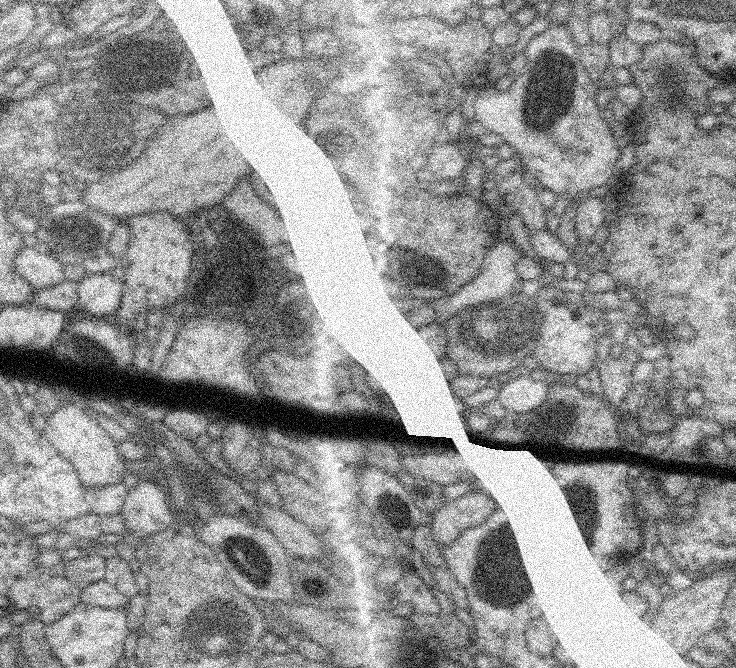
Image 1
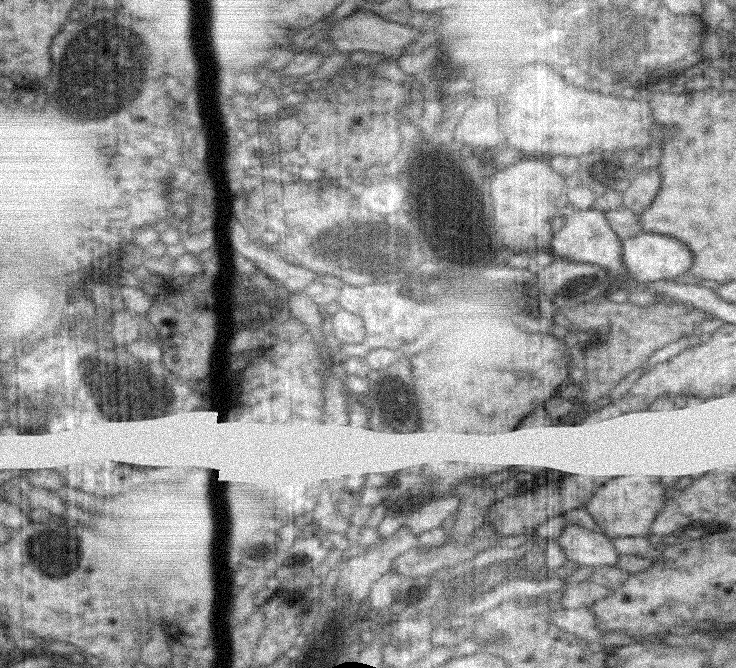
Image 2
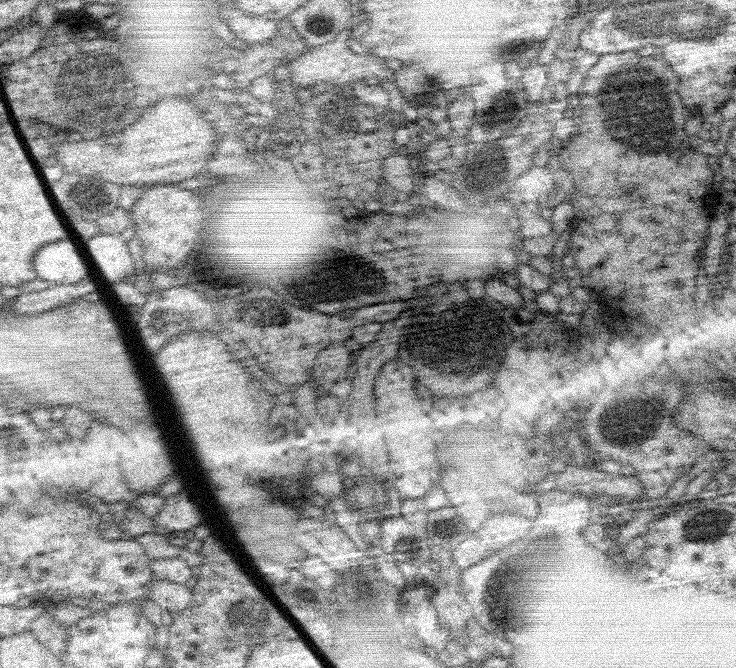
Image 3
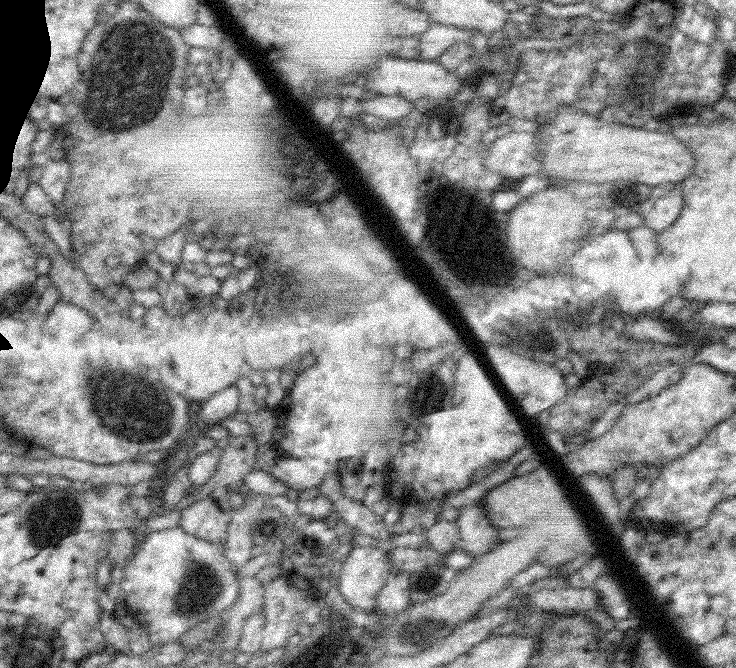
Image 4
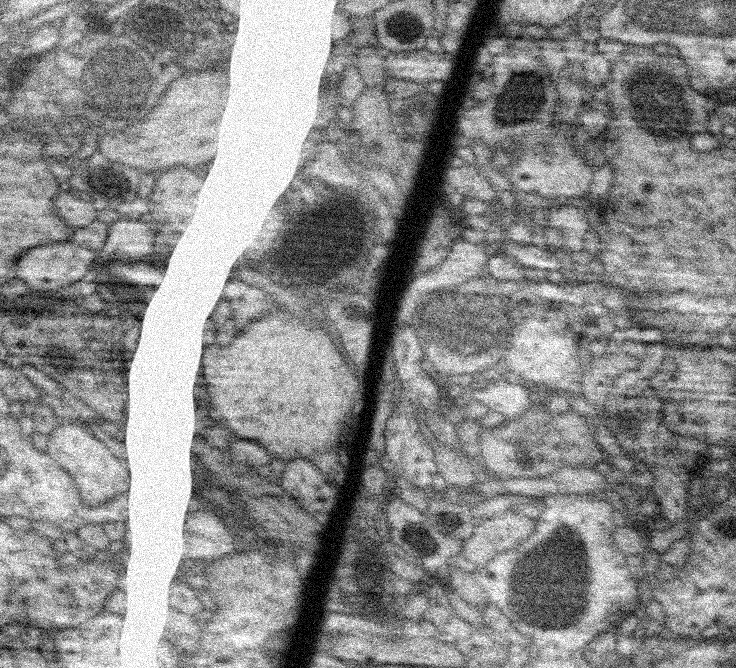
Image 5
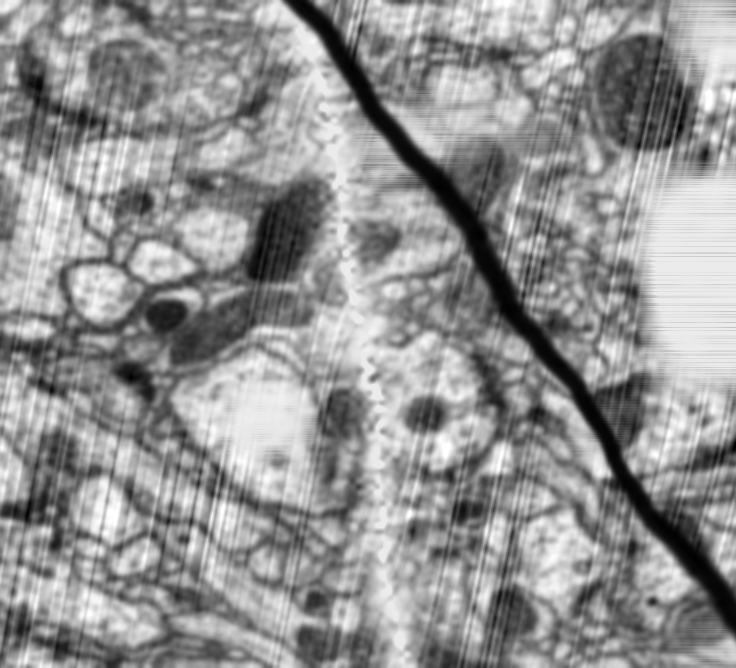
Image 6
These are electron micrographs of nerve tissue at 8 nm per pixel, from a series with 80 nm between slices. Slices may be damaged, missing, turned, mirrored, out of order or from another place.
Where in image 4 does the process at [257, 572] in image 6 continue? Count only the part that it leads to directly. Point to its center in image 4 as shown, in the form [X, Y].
[477, 531]

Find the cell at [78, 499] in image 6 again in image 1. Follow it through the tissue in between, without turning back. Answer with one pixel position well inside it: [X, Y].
[94, 454]

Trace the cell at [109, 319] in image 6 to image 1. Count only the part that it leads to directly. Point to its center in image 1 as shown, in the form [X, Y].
[25, 332]

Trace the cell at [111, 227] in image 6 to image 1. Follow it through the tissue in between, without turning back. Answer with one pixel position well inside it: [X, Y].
[39, 270]

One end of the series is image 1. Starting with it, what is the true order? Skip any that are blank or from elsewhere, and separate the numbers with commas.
1, 5, 3, 2, 4, 6

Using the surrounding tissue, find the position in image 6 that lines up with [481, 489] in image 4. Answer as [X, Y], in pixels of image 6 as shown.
[258, 502]

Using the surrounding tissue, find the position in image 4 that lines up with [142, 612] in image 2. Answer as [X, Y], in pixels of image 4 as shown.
[100, 588]

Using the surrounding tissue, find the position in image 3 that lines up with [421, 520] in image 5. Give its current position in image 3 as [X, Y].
[413, 527]

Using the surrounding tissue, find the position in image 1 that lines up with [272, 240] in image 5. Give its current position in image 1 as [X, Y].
[184, 286]

